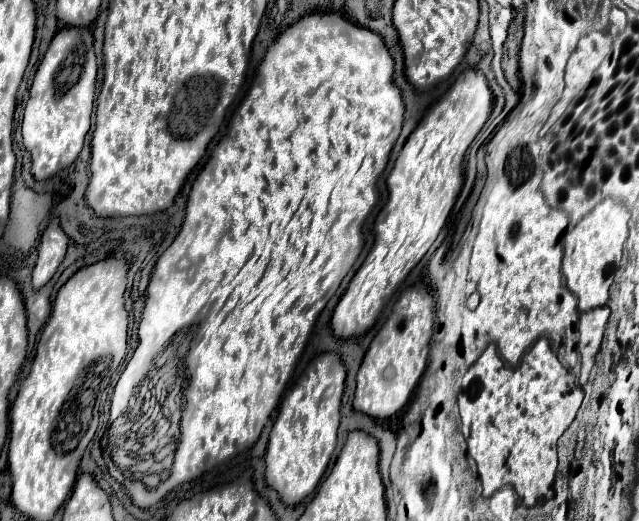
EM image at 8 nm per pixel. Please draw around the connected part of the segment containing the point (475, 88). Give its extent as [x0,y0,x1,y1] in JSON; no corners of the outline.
[331,69,493,339]

